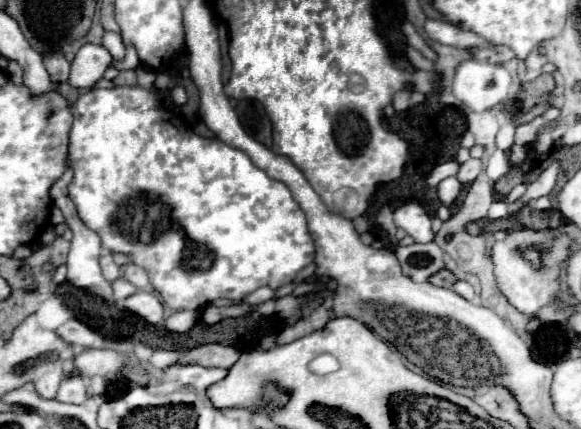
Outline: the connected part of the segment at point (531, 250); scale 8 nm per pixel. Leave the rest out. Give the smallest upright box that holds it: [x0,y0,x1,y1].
[521,245,543,267]

